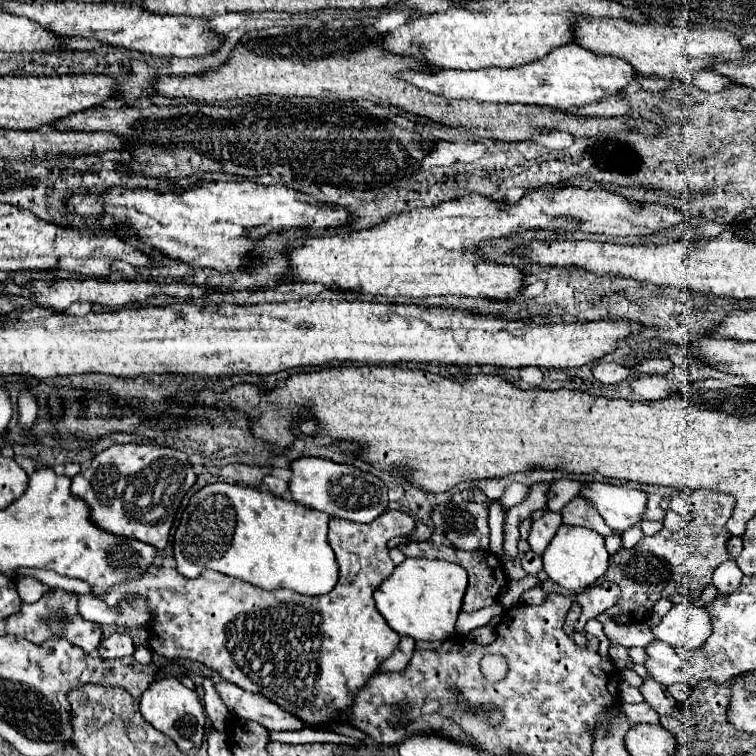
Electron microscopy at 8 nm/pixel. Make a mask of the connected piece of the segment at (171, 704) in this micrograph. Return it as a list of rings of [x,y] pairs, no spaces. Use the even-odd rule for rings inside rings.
[[[171,677],[171,679],[159,679],[159,681],[151,683],[151,687],[147,691],[143,691],[143,695],[141,695],[139,711],[157,731],[171,737],[181,751],[201,747],[203,737],[205,737],[205,725],[207,725],[203,703],[201,703],[199,695],[195,691],[187,689],[179,679]]]

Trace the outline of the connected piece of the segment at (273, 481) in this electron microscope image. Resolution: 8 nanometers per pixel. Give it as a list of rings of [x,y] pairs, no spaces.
[[[265,475],[265,479],[263,479],[263,489],[271,491],[271,493],[275,493],[275,495],[279,495],[279,497],[289,491],[287,481],[283,481],[283,479],[275,477],[275,475]]]

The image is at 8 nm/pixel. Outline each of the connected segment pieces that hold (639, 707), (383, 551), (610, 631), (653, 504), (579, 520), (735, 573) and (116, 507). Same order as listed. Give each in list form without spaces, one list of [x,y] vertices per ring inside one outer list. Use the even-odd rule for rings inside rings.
[[[637,703],[637,705],[623,705],[629,721],[633,725],[639,723],[659,723],[659,713],[649,705],[649,703]]]
[[[389,509],[383,513],[383,517],[369,525],[331,517],[327,539],[339,563],[339,581],[333,591],[321,597],[301,595],[289,589],[265,591],[215,571],[205,571],[197,579],[187,579],[177,569],[159,567],[155,575],[147,573],[143,579],[123,583],[123,587],[113,587],[111,593],[103,595],[101,599],[109,607],[121,607],[121,601],[125,601],[129,595],[145,597],[151,615],[151,625],[147,627],[149,647],[155,649],[157,655],[167,659],[199,661],[241,689],[265,695],[269,701],[281,705],[287,713],[303,719],[305,723],[321,725],[335,721],[339,711],[351,705],[357,689],[379,671],[379,665],[391,657],[399,643],[399,635],[395,635],[387,623],[383,623],[383,617],[373,601],[373,591],[387,575],[391,575],[395,567],[389,557],[387,543],[395,537],[411,535],[415,527],[417,523],[413,515],[401,509]]]
[[[603,615],[603,633],[611,645],[623,645],[623,647],[647,647],[647,643],[655,639],[645,623],[637,625],[617,623],[607,615]]]
[[[659,494],[648,495],[647,511],[643,515],[644,520],[662,521],[664,519],[665,512],[660,507],[661,501],[662,497]]]
[[[577,497],[569,505],[565,505],[561,511],[561,517],[563,517],[563,523],[567,523],[567,525],[589,527],[589,529],[595,529],[597,533],[601,533],[603,537],[609,533],[615,533],[603,523],[603,517],[599,515],[599,511],[595,507],[591,507],[589,501],[583,501],[581,497]]]
[[[725,561],[715,569],[713,585],[717,587],[719,593],[733,593],[739,587],[741,577],[743,577],[743,573],[739,571],[737,563],[735,561]]]
[[[111,445],[75,475],[71,491],[89,503],[95,523],[105,531],[165,549],[175,513],[195,481],[197,473],[183,451],[159,445]],[[129,479],[137,483],[135,493],[127,493]]]

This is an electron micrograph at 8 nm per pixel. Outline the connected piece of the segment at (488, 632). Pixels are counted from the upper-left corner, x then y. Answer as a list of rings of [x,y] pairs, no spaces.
[[[483,625],[483,627],[477,627],[471,631],[471,639],[477,641],[479,645],[489,645],[495,641],[495,631],[489,625]]]

